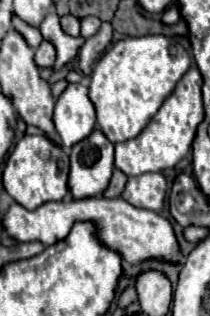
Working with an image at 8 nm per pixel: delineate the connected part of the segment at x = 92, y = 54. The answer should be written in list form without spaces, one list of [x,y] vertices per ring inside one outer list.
[[[102,23],[100,31],[84,41],[84,45],[80,47],[80,53],[78,53],[80,69],[84,71],[84,75],[90,75],[92,63],[94,63],[94,61],[98,59],[98,55],[110,45],[110,41],[112,41],[112,27],[110,27],[110,23]]]

